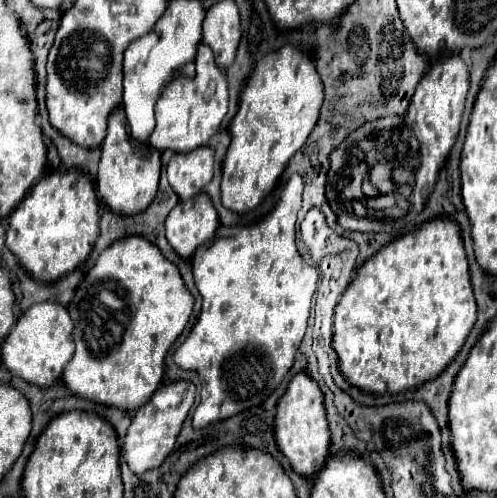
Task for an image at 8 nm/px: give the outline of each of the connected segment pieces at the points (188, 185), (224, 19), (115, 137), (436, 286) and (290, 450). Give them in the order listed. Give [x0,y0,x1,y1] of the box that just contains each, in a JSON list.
[[166,147,214,201],[204,1,240,69],[96,107,160,215],[332,217,476,393],[274,373,330,477]]

